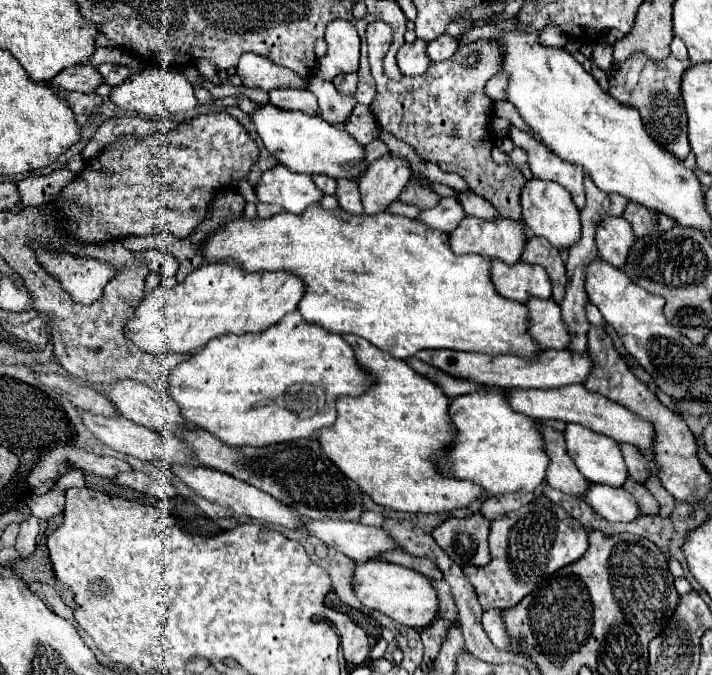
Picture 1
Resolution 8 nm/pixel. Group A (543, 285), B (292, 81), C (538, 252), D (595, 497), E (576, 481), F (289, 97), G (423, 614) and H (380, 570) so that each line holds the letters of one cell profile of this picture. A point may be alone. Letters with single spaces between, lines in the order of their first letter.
A
B
C
D
E
F
G H

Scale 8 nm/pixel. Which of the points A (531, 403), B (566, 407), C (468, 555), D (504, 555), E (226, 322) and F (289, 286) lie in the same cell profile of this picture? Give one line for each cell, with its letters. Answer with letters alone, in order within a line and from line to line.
A B
C
D
E F

